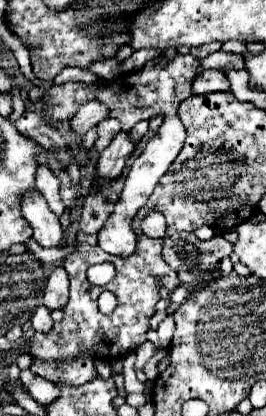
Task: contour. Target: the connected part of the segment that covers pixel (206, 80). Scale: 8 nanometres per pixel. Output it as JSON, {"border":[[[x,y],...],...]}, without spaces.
{"border":[[[218,69],[202,71],[192,83],[194,95],[206,95],[206,93],[216,93],[216,91],[230,91],[230,83],[228,83],[226,75]]]}

